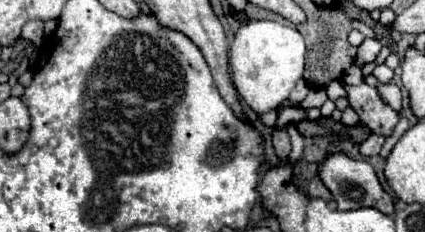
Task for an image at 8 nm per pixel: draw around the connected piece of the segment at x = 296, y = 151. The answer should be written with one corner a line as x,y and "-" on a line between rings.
290,122
290,124
288,124
288,134
290,134
290,142
292,142
290,160
292,160
292,162
296,162
296,160
300,160
300,156
302,156
304,138
302,138
302,134
296,130
296,124
294,124
294,122

